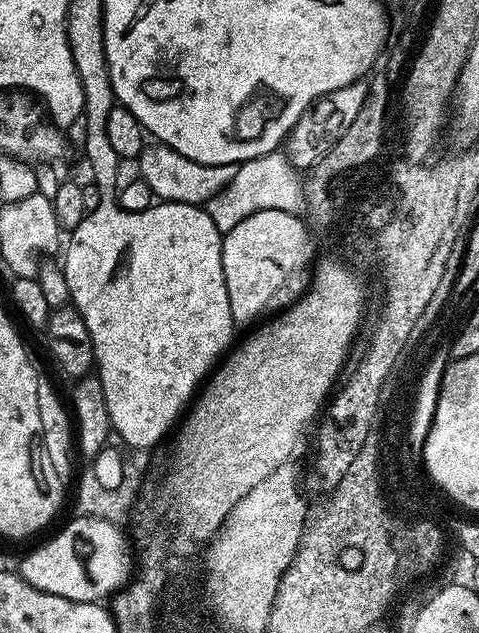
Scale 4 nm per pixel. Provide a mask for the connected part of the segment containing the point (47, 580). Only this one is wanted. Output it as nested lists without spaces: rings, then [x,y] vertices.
[[[76,515],[53,539],[21,558],[18,573],[34,589],[54,597],[66,597],[72,603],[100,603],[127,587],[134,575],[132,547],[124,530],[119,523]]]

